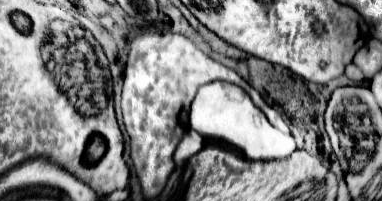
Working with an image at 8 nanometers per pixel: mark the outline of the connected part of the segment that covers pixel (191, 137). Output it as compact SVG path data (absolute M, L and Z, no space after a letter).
M188 130L184 134L184 138L180 140L176 152L174 152L174 160L178 166L184 166L184 162L192 156L192 154L198 154L200 150L204 148L204 136L202 134L196 134L196 130Z

